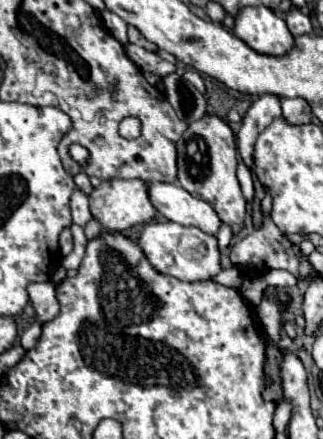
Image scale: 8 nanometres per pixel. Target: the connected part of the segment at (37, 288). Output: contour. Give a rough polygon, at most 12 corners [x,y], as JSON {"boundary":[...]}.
{"boundary":[[51,282],[27,286],[29,302],[45,324],[59,314]]}

